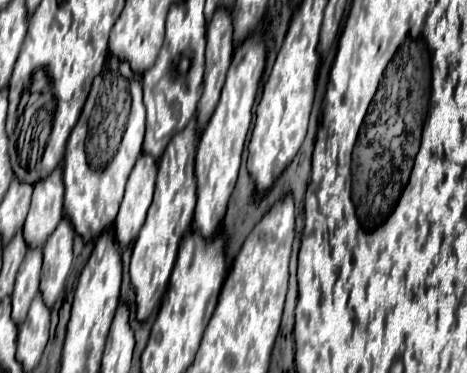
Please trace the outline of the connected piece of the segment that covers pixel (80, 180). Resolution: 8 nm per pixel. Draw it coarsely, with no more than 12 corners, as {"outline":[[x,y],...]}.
{"outline":[[130,82],[126,132],[102,172],[86,160],[90,102],[64,154],[64,212],[84,240],[118,214],[142,152],[142,86]]}

